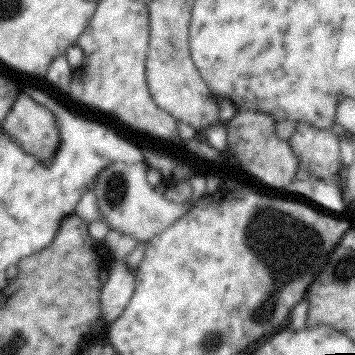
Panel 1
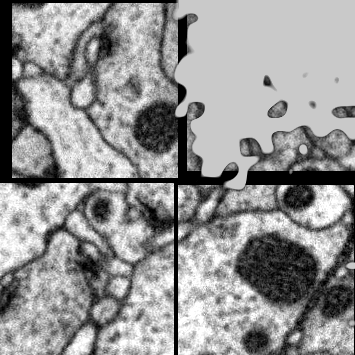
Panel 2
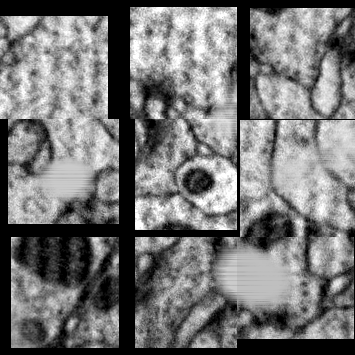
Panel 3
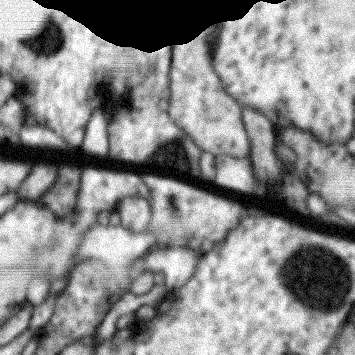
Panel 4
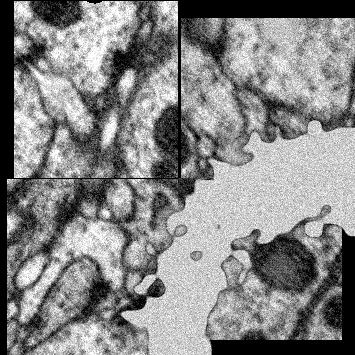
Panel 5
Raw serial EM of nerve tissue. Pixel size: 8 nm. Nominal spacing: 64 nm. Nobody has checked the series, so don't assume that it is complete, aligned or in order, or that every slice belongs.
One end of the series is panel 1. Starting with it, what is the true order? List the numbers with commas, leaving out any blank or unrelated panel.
1, 2, 3, 4, 5

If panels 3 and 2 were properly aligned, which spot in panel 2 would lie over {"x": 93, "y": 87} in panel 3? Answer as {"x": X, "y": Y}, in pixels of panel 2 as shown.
{"x": 221, "y": 315}

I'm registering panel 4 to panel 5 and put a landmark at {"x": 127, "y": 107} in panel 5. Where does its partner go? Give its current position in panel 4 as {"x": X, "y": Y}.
{"x": 116, "y": 148}

